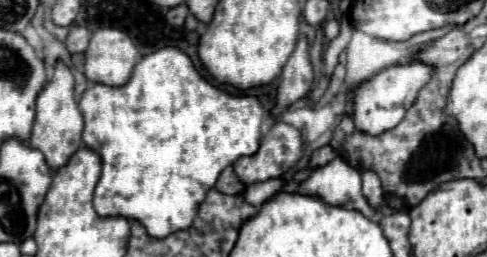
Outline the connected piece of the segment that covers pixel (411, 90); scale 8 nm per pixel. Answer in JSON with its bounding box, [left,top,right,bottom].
[352,62,432,134]

